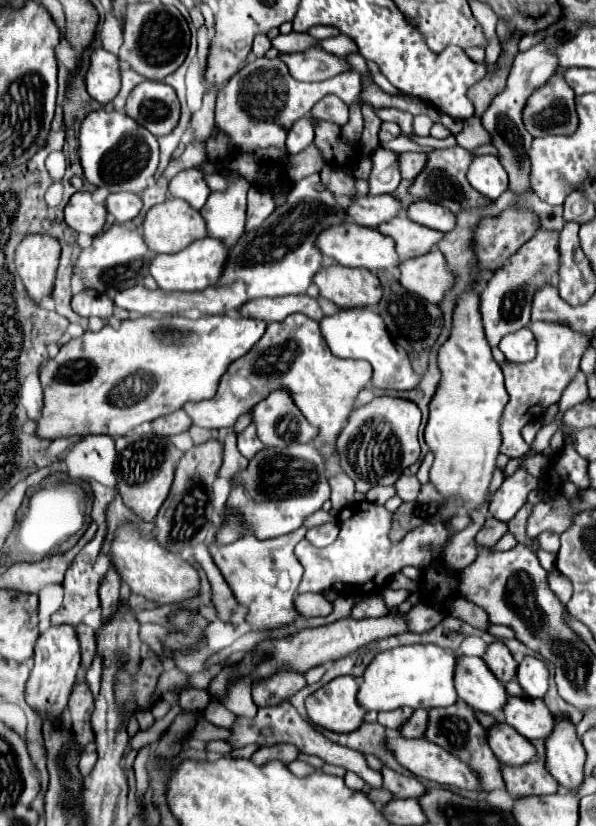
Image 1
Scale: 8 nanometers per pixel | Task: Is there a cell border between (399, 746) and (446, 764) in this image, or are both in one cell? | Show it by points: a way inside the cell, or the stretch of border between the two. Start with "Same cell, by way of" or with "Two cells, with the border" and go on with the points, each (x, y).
Same cell, by way of (422, 756)

